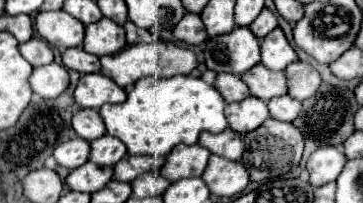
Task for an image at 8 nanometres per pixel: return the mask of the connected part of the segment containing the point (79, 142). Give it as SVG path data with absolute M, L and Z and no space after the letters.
M72 138L60 146L54 148L54 158L60 166L74 170L78 166L82 166L84 162L88 162L88 154L90 154L90 144L82 138Z

